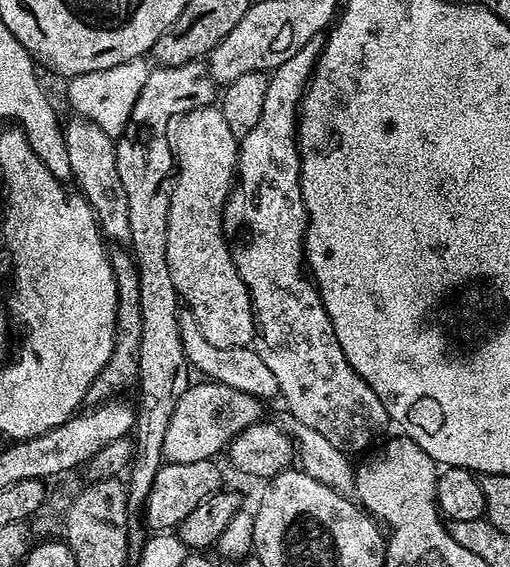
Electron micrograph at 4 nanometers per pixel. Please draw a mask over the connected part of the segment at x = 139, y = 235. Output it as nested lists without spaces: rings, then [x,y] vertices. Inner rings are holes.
[[[203,61],[153,69],[142,92],[138,92],[128,127],[115,143],[118,175],[129,200],[130,252],[135,259],[141,290],[141,344],[137,358],[140,406],[138,402],[135,455],[126,474],[128,508],[132,512],[143,511],[150,488],[154,488],[154,476],[158,476],[165,461],[163,441],[167,424],[178,404],[178,396],[182,396],[190,384],[190,365],[179,335],[178,295],[174,280],[170,280],[170,264],[166,260],[166,232],[172,199],[172,191],[166,187],[174,174],[170,124],[181,114],[213,105],[217,94],[217,83],[212,81]]]

